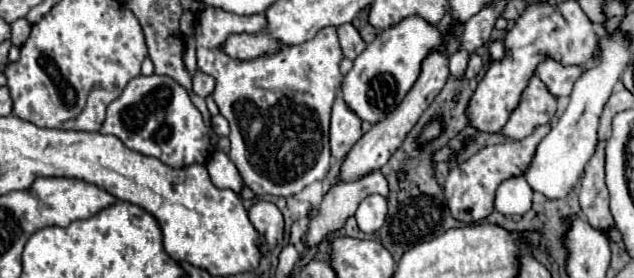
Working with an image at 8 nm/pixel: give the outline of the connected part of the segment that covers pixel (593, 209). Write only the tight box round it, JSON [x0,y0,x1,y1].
[581,140,613,230]

